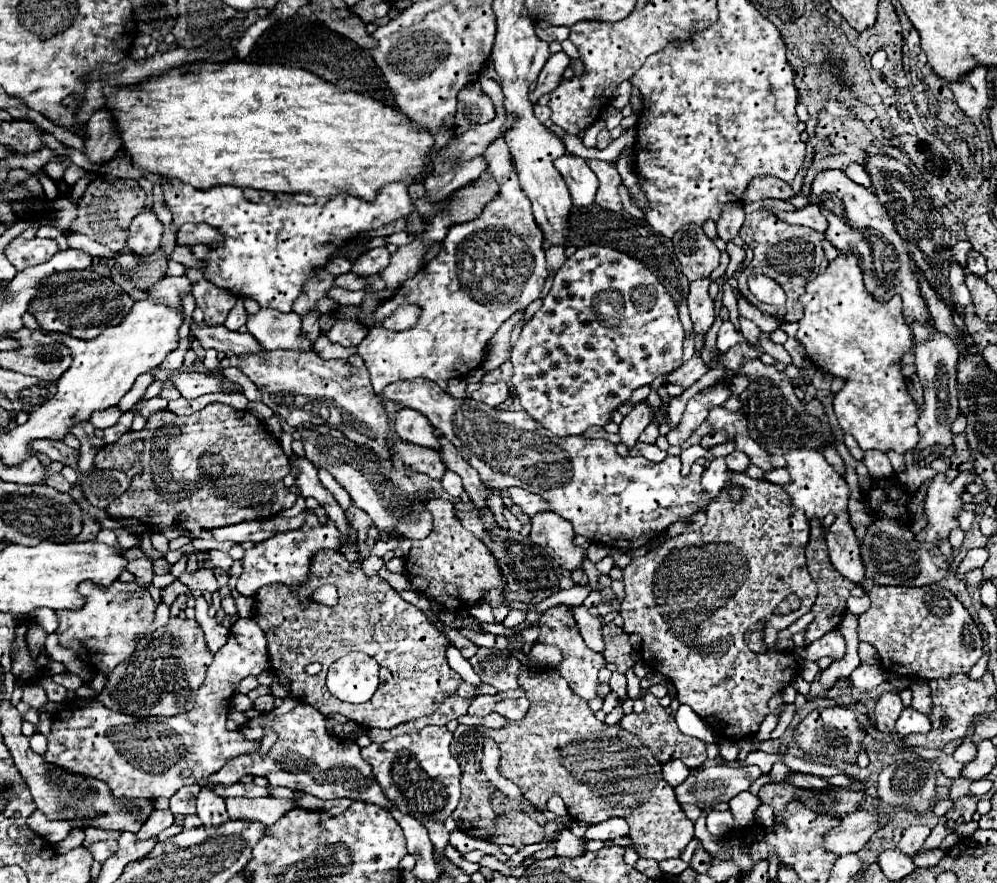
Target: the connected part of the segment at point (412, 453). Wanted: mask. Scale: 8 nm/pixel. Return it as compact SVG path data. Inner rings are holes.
M399 441L397 445L393 445L393 451L403 459L407 469L421 471L435 481L441 481L445 471L447 471L447 467L441 459L441 453L435 451L435 449L413 445L413 443L407 443L407 441Z

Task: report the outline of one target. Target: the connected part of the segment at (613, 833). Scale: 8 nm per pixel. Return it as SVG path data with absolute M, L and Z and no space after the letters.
M609 819L607 823L589 825L585 833L587 839L597 839L597 841L609 841L615 837L625 837L625 835L629 835L629 825L625 819Z

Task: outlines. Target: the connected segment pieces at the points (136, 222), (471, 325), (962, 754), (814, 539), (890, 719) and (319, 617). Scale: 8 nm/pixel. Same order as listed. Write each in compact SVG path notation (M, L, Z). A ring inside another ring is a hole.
M145 209L129 225L127 249L131 249L135 255L151 255L159 247L161 233L163 233L163 223L157 219L155 213Z
M499 137L497 141L493 141L487 147L485 157L489 161L487 171L491 171L499 183L499 195L495 197L495 201L487 203L479 219L451 227L441 245L441 253L433 261L429 261L415 277L407 279L397 289L397 295L385 301L375 311L375 317L383 321L385 317L393 315L399 305L413 303L421 309L417 325L405 331L383 331L381 325L375 325L369 329L369 335L359 345L359 355L363 357L371 373L373 389L381 401L387 401L383 397L383 389L389 383L399 381L399 379L425 377L425 379L435 381L443 389L443 383L447 383L449 379L465 377L469 371L477 369L483 363L487 343L495 335L495 331L501 327L501 323L505 323L513 313L525 311L525 307L541 295L541 289L549 275L545 267L543 233L539 231L539 225L533 219L531 201L519 185L517 169L513 167L511 151L505 145L505 139Z
M965 741L965 743L963 743L963 745L953 753L953 759L965 765L965 763L973 761L973 759L975 759L975 755L977 755L977 745L975 745L975 743L971 743L971 741Z
M813 517L811 519L811 541L807 545L807 567L809 567L809 573L813 577L813 581L817 583L819 587L819 597L813 605L813 613L815 613L815 619L813 623L809 625L807 629L807 645L813 643L815 639L823 637L827 631L833 631L839 627L841 619L843 619L843 611L845 611L845 601L847 597L851 595L863 595L863 587L861 585L855 585L851 583L849 579L845 579L839 571L835 571L835 567L831 565L829 561L829 553L827 553L827 543L825 543L825 529L823 529L823 523L819 517Z
M883 693L875 707L875 725L883 733L895 733L895 721L903 711L901 697L897 693Z
M315 553L305 589L301 587L299 593L295 593L285 585L263 587L255 595L255 603L255 621L267 635L271 673L287 677L291 695L297 701L315 707L323 715L341 713L365 729L391 729L399 723L431 715L449 695L457 691L461 683L459 675L455 675L455 671L447 665L447 637L427 621L423 611L403 601L385 579L365 577L361 565L349 563L343 553ZM325 583L333 583L337 587L339 603L335 607L307 603L309 593ZM351 651L363 651L375 657L381 667L381 683L375 699L363 705L339 701L325 685L331 663ZM313 661L323 665L323 671L315 677L305 673L305 667Z

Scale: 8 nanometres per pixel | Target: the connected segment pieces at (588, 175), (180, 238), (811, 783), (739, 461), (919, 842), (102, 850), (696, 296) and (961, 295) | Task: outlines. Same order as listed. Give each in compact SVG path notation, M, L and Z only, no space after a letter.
M565 153L555 159L555 167L567 181L567 187L573 197L573 205L577 205L577 207L591 205L595 199L599 181L597 181L595 173L589 169L587 161L581 157L575 157L571 153Z
M189 223L177 231L177 245L189 245L189 247L197 244L211 245L219 243L219 239L223 239L223 235L219 235L219 231L215 231L206 223L197 225Z
M793 773L789 783L795 785L795 787L801 787L801 789L811 789L811 791L829 789L829 783L825 779L815 777L815 775L803 775L803 773Z
M735 451L735 453L727 455L727 465L729 465L729 469L735 471L735 473L745 473L747 467L749 467L749 459L747 459L747 455L743 455L741 451Z
M913 825L909 829L905 829L901 841L897 843L897 847L905 853L905 855L915 855L917 851L923 849L925 839L929 837L931 829L927 825Z
M97 841L97 843L91 843L87 851L93 855L95 861L103 863L107 857L111 857L117 851L117 841Z
M701 279L699 283L691 283L689 291L689 313L693 321L693 329L697 335L705 335L715 321L715 303L707 293L711 279Z
M957 261L951 265L949 281L951 281L951 291L953 291L955 301L959 303L959 307L969 307L971 305L971 295L969 295L969 289L965 285L965 269Z

